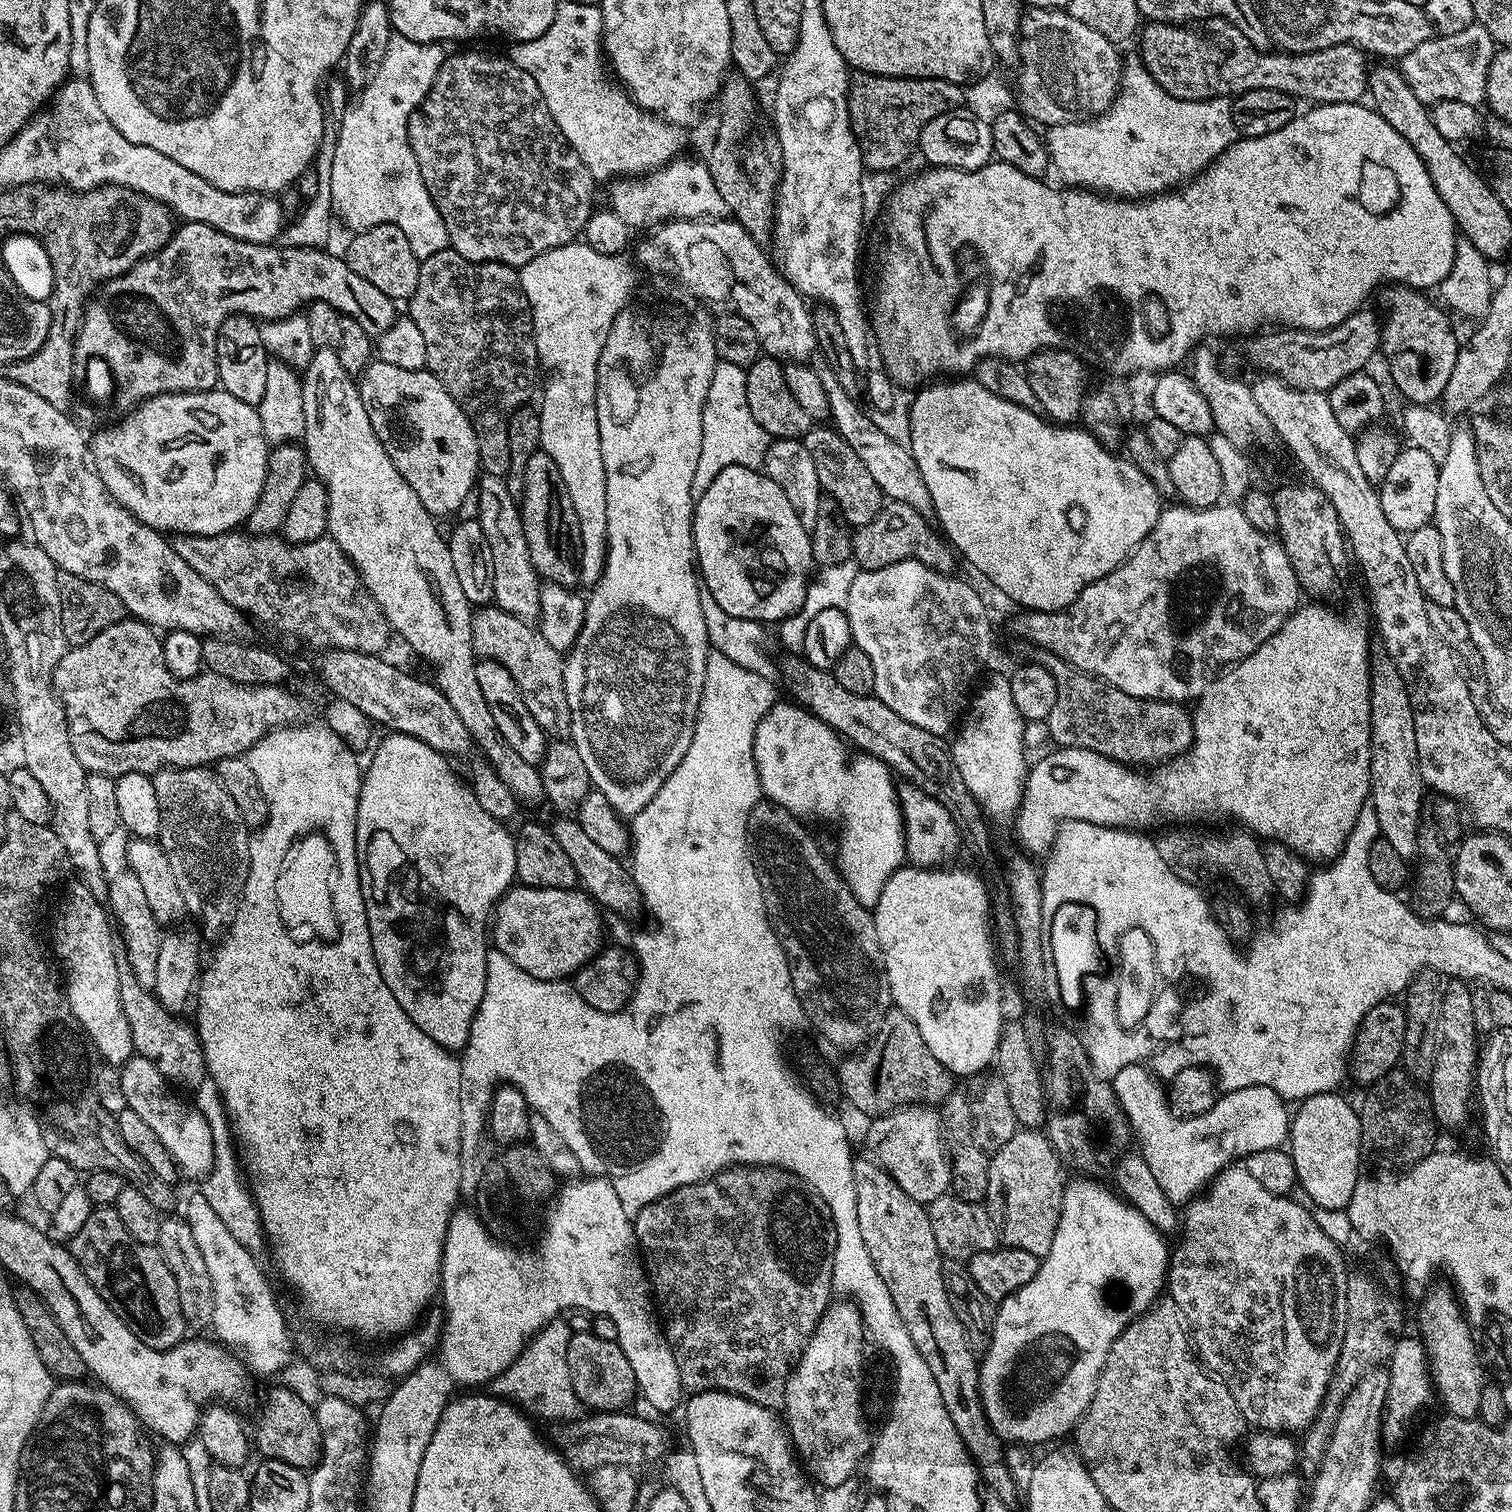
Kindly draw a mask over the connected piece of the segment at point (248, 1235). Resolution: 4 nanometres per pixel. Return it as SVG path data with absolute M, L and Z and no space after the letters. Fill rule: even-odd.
M205 1078L194 1089L194 1096L196 1096L195 1108L209 1123L213 1138L213 1161L210 1163L208 1172L202 1177L202 1183L204 1183L202 1191L226 1230L234 1234L238 1242L253 1254L260 1254L260 1251L263 1248L265 1251L266 1248L264 1227L260 1224L260 1211L256 1208L256 1199L252 1197L251 1187L242 1175L242 1160L238 1155L237 1145L234 1143L234 1129L230 1123L228 1109L224 1106L224 1099L220 1097L220 1091L210 1078Z

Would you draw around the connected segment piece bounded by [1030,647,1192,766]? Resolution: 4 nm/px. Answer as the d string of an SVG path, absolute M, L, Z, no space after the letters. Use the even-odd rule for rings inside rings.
M1033 647L1031 663L1048 669L1057 683L1054 708L1046 719L1053 745L1094 750L1110 760L1129 766L1155 766L1187 752L1192 744L1192 718L1183 703L1175 700L1134 698L1118 686L1079 672L1045 648Z

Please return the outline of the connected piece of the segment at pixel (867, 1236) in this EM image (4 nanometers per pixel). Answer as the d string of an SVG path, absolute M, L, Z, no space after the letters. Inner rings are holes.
M856 1158L852 1162L862 1242L866 1242L866 1250L870 1250L874 1266L882 1282L886 1282L886 1290L890 1290L890 1298L894 1298L894 1306L898 1314L902 1314L902 1322L906 1322L906 1330L910 1338L914 1338L914 1346L918 1346L918 1354L926 1358L926 1366L930 1366L930 1374L934 1376L934 1382L938 1382L938 1394L942 1394L950 1422L954 1422L954 1430L958 1430L968 1455L974 1461L979 1479L983 1483L985 1480L987 1489L1002 1498L1004 1504L1015 1505L1018 1485L1008 1469L1002 1441L984 1415L984 1406L980 1402L978 1356L968 1345L965 1321L944 1284L944 1260L930 1226L927 1207L910 1198L910 1194L906 1194L906 1190L902 1190L902 1186L898 1186L898 1182L894 1182L894 1178L875 1159L867 1159Z

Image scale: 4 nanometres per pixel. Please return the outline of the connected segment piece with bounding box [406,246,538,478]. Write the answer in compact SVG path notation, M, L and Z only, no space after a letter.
M451 246L420 261L418 286L407 301L407 315L426 338L427 371L440 379L442 386L460 404L478 438L478 458L483 475L507 477L510 470L510 438L506 438L508 419L515 408L523 408L536 384L536 339L532 337L532 311L522 290L520 273L508 264L474 262L462 258Z

